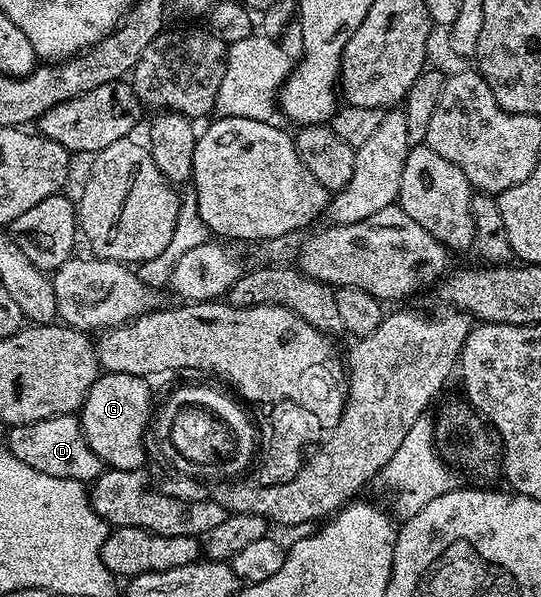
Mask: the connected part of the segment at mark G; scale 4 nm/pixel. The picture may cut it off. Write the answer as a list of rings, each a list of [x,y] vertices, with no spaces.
[[[105,372],[97,377],[79,409],[81,429],[95,454],[109,468],[141,470],[145,464],[145,427],[150,427],[153,392],[144,376]]]

